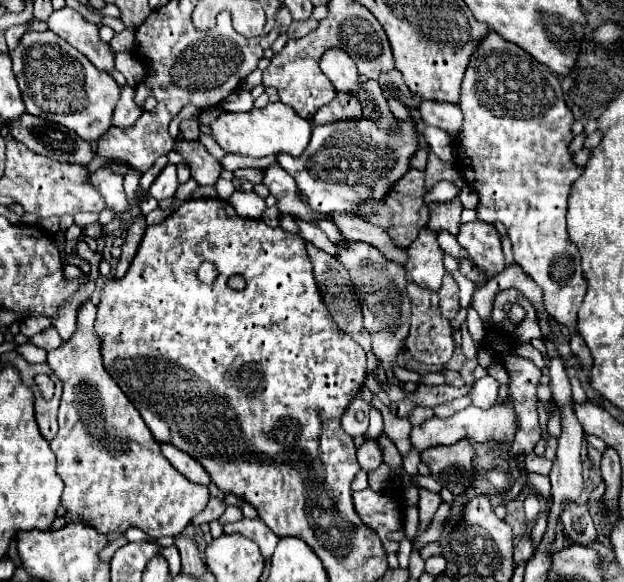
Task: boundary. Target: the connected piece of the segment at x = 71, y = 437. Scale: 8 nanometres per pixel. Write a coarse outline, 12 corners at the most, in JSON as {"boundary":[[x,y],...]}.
{"boundary":[[97,306],[47,364],[67,524],[177,536],[209,490],[179,476],[103,366]]}

